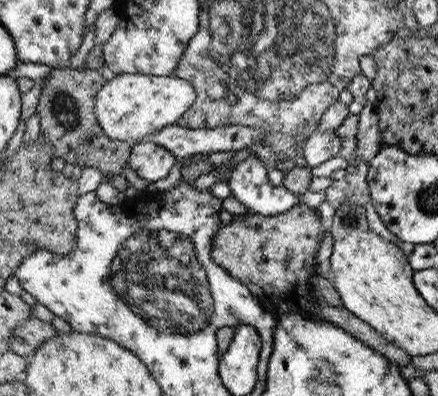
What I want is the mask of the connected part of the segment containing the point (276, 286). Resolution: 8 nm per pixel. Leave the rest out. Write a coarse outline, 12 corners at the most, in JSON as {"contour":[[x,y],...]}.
{"contour":[[301,202],[232,214],[211,257],[263,309],[329,322],[403,367],[413,362],[310,278],[327,228]]}

